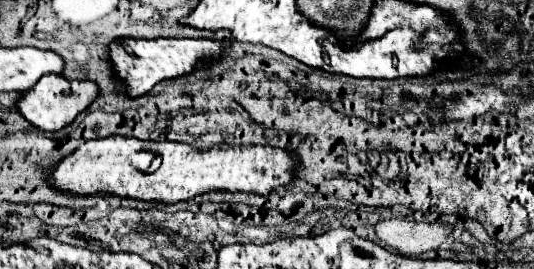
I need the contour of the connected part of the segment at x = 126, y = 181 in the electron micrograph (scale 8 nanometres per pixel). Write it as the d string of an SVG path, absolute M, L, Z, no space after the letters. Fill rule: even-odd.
M109 136L103 140L89 140L61 158L55 166L51 166L47 184L73 196L111 194L119 198L175 204L209 190L255 192L269 196L271 190L277 190L293 180L291 168L295 168L293 154L271 146L215 146L207 152L199 152L197 148L181 142L143 142L137 138ZM141 148L155 148L163 158L161 168L153 174L141 172L153 160L153 154L143 152Z

